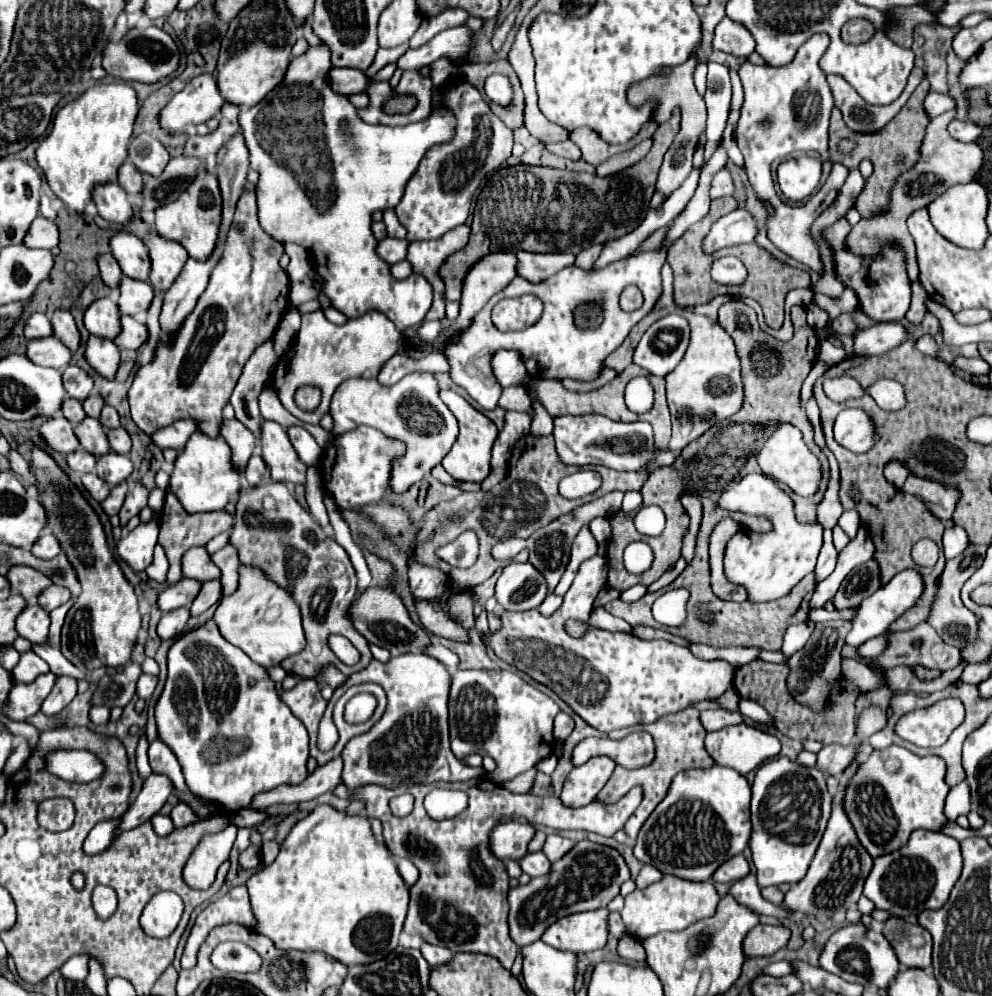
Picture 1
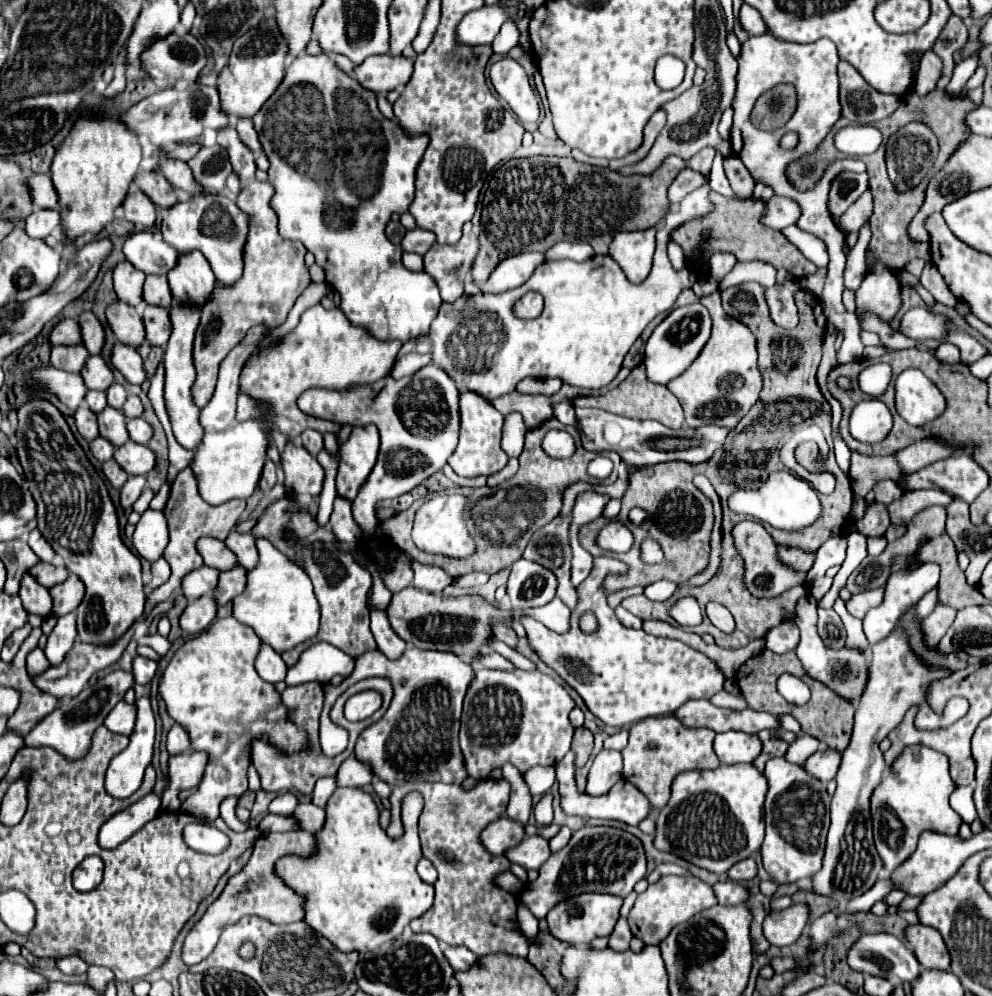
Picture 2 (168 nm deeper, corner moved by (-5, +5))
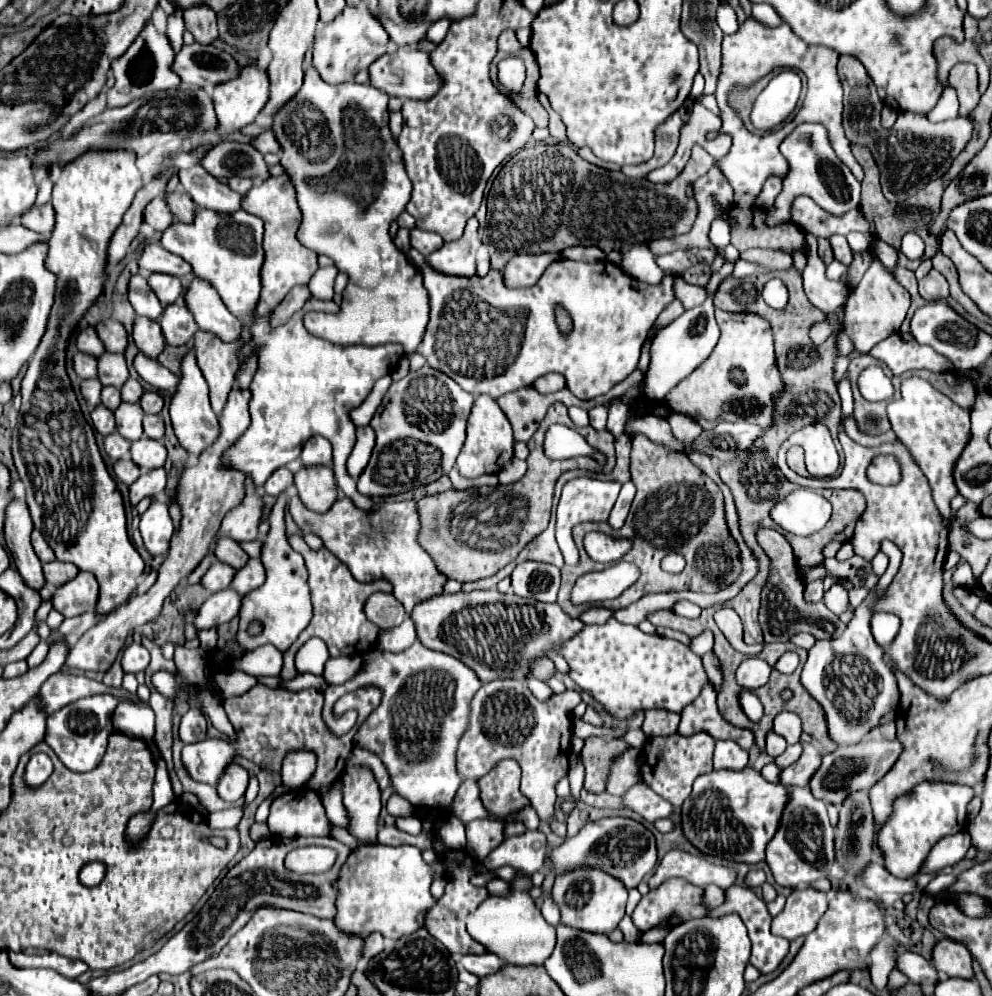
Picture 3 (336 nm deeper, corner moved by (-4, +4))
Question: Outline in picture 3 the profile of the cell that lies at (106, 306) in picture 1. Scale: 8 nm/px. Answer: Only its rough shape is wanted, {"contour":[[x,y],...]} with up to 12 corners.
{"contour":[[136,317],[138,349],[156,359],[164,347],[158,321]]}

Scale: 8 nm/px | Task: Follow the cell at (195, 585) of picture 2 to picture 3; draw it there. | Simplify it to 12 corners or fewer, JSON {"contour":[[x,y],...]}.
{"contour":[[212,563],[202,577],[208,591],[228,589],[236,569],[222,563]]}

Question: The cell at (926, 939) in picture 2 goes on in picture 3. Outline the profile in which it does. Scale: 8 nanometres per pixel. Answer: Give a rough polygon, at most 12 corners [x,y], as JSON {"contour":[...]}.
{"contour":[[936,943],[938,973],[974,977],[970,951],[962,943]]}

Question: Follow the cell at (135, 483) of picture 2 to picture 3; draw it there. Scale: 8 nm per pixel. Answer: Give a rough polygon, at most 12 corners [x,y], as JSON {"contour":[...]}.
{"contour":[[166,469],[144,471],[130,485],[130,503],[162,493]]}

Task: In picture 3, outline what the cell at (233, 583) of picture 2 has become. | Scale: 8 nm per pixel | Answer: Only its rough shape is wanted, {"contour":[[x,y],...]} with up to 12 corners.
{"contour":[[250,559],[234,577],[232,589],[246,595],[266,581],[260,559]]}

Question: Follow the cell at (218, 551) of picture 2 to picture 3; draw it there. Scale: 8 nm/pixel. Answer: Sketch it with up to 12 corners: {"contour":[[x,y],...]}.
{"contour":[[218,539],[218,561],[242,569],[250,559],[238,541]]}

